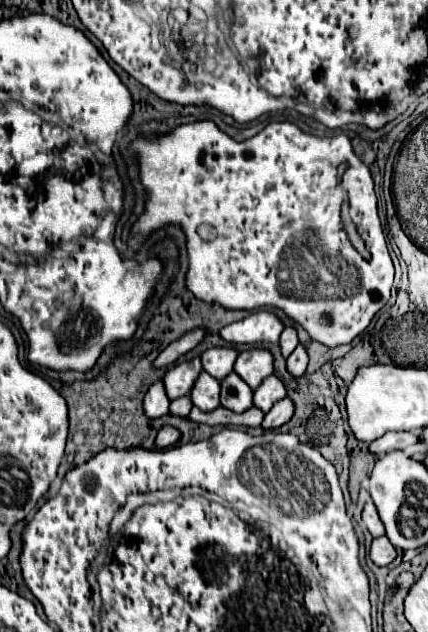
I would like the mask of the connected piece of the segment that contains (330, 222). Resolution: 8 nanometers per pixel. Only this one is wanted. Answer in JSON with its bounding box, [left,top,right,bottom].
[127,120,394,346]

